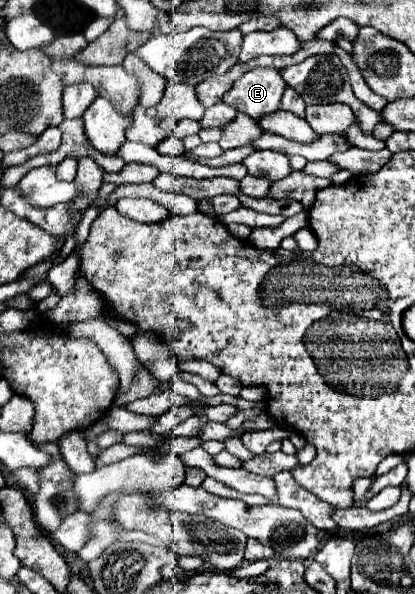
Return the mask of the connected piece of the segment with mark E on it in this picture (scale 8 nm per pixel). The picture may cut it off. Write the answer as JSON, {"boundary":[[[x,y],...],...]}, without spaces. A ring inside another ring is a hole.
{"boundary":[[[253,68],[235,80],[233,88],[223,96],[223,102],[251,118],[259,118],[279,110],[285,86],[277,68]]]}

